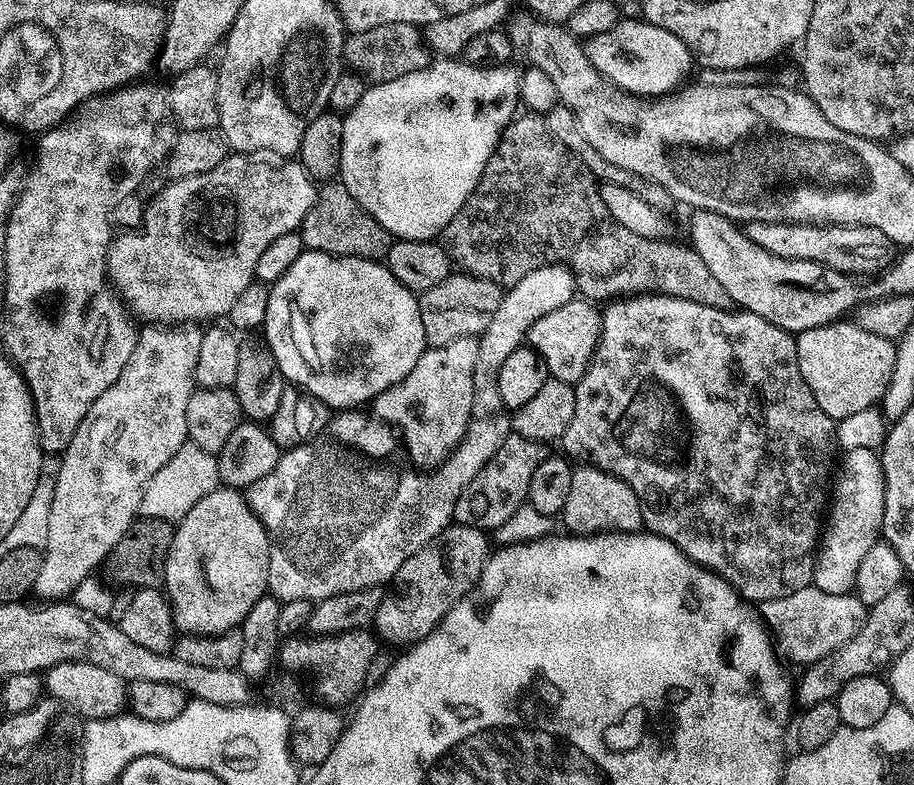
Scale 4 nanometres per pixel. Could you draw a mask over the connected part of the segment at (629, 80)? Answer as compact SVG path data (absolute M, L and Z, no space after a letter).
M643 18L621 19L610 30L589 37L586 51L590 62L624 92L641 98L664 98L685 83L688 71L694 68L691 52L679 38L662 26L654 26Z

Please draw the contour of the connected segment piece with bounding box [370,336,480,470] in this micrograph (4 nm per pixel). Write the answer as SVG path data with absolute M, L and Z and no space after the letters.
M463 336L442 346L425 347L422 358L418 358L414 370L410 370L402 382L390 386L390 390L382 390L382 394L371 401L371 415L385 425L393 424L400 431L404 448L417 464L417 469L439 468L468 433L468 424L472 421L476 406L474 376L479 345L477 337Z

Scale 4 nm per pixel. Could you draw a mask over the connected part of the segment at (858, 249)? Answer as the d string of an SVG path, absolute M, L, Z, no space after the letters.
M750 220L746 224L746 233L749 239L762 246L762 250L775 256L818 262L849 274L876 274L887 268L894 259L892 240L877 228L861 228L854 224Z

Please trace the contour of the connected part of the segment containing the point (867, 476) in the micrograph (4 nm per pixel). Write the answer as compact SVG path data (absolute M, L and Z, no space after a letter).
M873 449L866 450L850 450L844 452L842 458L844 461L839 461L838 467L834 472L834 483L830 488L830 507L826 512L826 527L822 532L822 543L819 545L816 552L816 565L812 571L812 584L818 590L822 590L826 594L849 594L856 587L856 579L858 578L858 566L862 563L862 557L870 551L870 546L874 546L882 536L882 514L884 513L884 468L880 465L880 457Z

